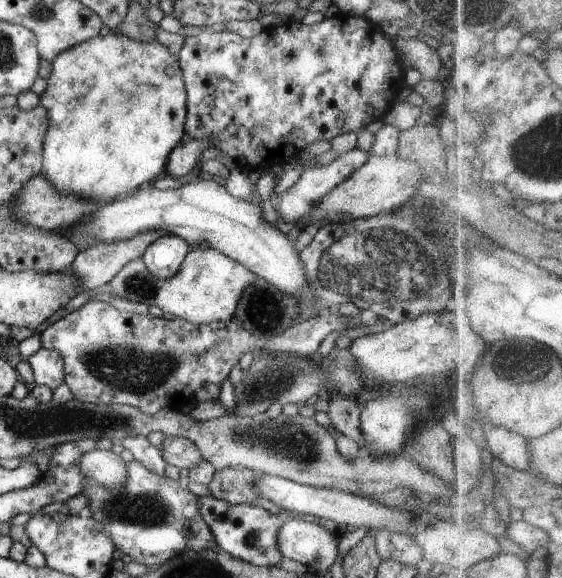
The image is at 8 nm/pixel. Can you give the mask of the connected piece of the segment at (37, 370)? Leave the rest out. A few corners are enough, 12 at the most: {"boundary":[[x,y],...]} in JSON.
{"boundary":[[40,348],[25,358],[38,386],[64,383],[57,350]]}

